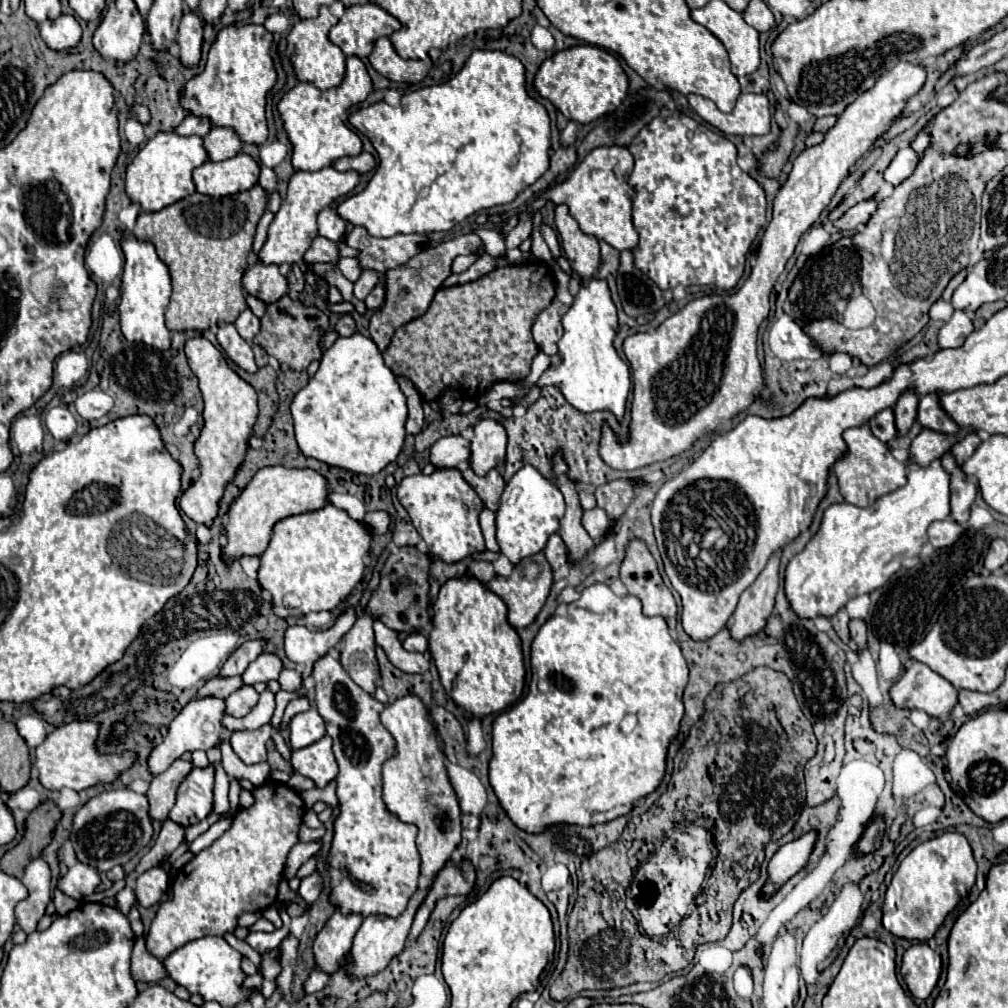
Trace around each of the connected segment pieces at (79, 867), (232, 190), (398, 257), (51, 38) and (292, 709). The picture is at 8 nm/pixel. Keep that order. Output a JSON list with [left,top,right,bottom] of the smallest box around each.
[[56,862,100,900],[194,152,260,196],[346,226,428,274],[38,14,80,50],[280,696,308,728]]

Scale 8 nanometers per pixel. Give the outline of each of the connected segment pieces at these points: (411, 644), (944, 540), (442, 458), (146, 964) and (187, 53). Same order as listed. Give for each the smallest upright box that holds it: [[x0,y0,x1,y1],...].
[[402,634,428,654],[928,518,962,548],[430,434,470,468],[132,936,170,982],[176,10,204,66]]

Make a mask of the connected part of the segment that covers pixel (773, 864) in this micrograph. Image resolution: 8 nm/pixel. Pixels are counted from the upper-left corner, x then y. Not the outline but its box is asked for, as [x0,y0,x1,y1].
[764,832,816,896]

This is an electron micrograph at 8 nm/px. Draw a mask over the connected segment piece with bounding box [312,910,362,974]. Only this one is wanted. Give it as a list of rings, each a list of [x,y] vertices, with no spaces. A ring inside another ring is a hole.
[[[338,910],[332,914],[332,918],[326,922],[326,926],[318,932],[314,940],[314,962],[316,970],[334,974],[340,970],[340,964],[344,956],[350,952],[352,938],[356,930],[360,928],[362,918],[358,914],[340,914]]]

